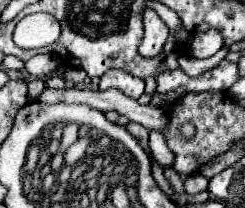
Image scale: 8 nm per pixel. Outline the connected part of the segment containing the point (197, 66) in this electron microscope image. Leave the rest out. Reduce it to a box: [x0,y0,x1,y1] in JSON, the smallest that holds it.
[177,47,229,73]

